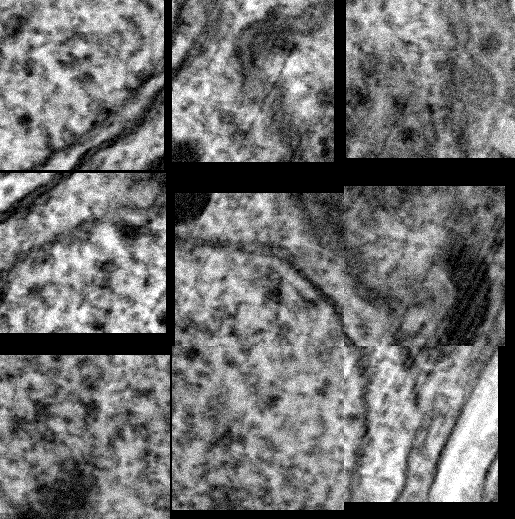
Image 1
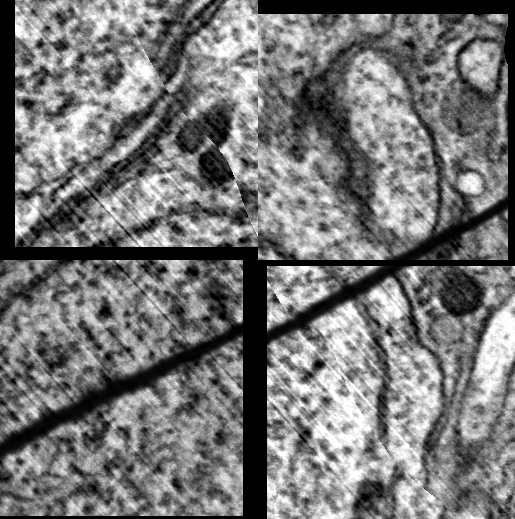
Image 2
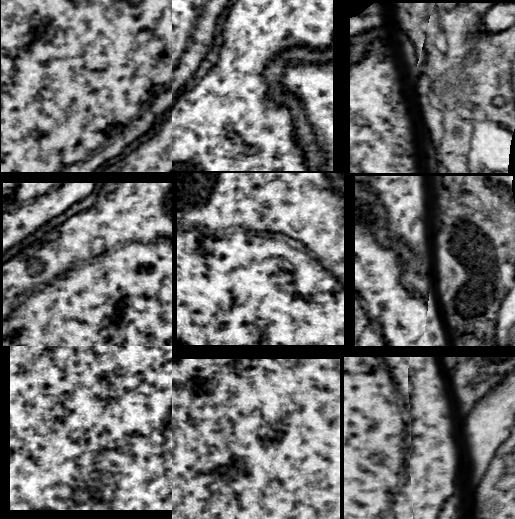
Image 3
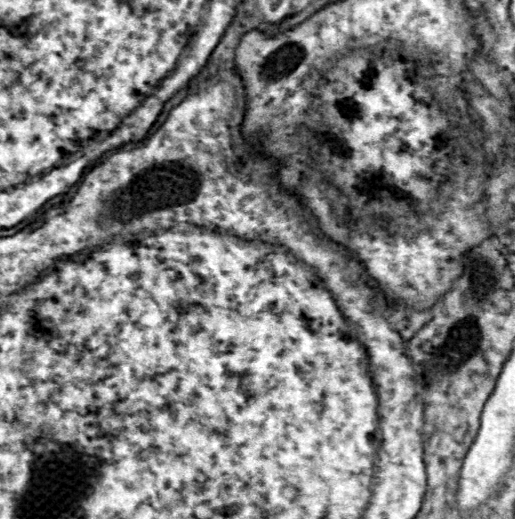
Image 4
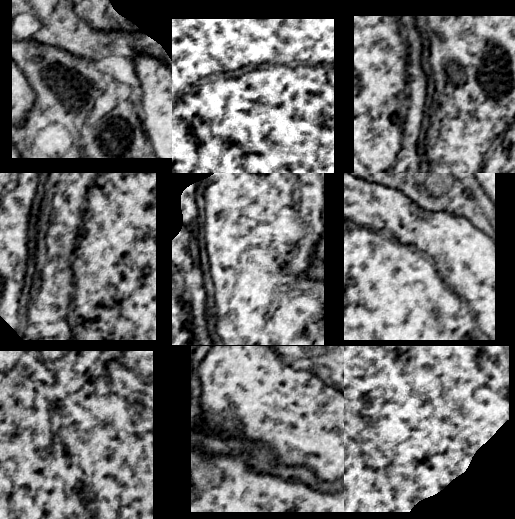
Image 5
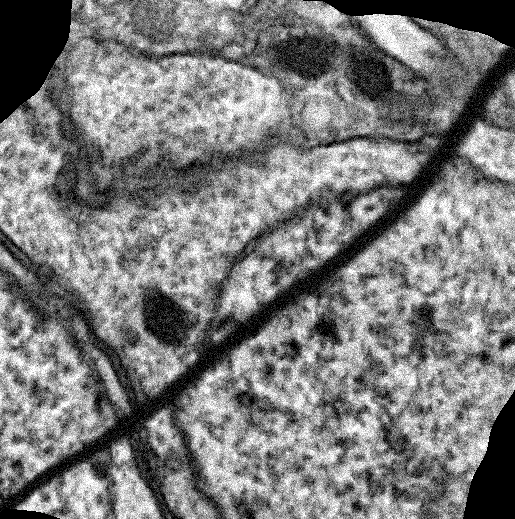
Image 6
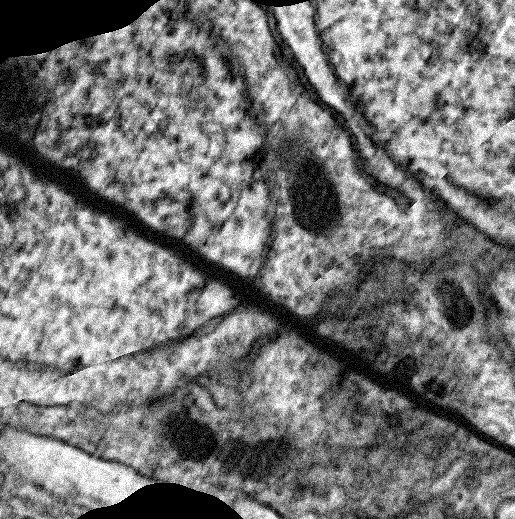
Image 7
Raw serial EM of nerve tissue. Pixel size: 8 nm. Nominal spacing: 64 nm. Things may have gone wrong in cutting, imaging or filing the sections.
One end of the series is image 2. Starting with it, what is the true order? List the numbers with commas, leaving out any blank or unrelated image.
2, 5, 6, 3, 1, 7, 4

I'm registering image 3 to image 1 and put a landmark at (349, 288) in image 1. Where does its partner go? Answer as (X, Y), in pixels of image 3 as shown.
(388, 288)

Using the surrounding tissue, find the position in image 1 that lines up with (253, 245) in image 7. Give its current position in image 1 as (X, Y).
(217, 261)

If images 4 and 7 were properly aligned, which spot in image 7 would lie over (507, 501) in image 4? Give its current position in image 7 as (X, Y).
(27, 489)

